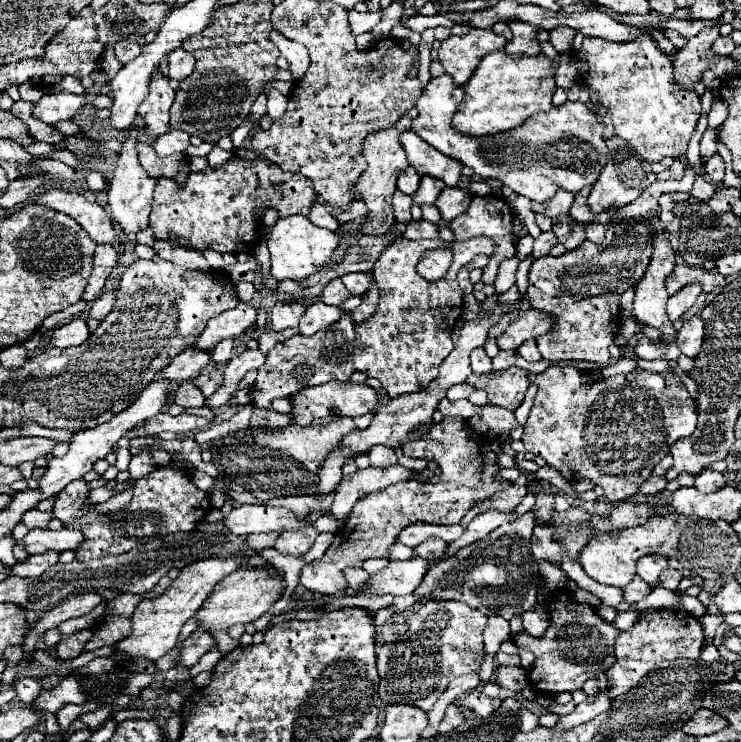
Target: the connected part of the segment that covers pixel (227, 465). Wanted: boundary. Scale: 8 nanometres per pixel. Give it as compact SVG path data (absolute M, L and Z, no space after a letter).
M334 418L326 426L300 428L296 424L270 430L270 432L238 432L226 436L212 446L212 464L218 468L220 476L230 484L238 484L262 502L270 502L280 496L306 496L316 494L316 476L326 460L326 456L340 446L344 434L358 430L350 418Z

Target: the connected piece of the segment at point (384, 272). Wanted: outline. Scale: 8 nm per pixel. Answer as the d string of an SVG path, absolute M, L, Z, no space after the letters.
M398 238L394 240L376 260L374 268L372 268L372 276L374 282L380 288L380 304L378 310L374 312L372 318L368 318L364 324L356 326L356 350L354 350L354 368L364 372L370 378L378 378L382 382L382 388L388 392L388 396L396 398L400 394L406 392L420 392L424 390L424 386L428 386L428 382L432 382L432 378L436 378L438 374L438 366L440 362L452 352L452 328L456 326L456 320L462 316L462 300L464 294L456 284L456 274L462 266L466 266L474 256L488 252L488 238L474 238L474 240L466 240L466 242L452 242L450 250L452 250L452 266L446 272L444 278L430 282L426 278L422 278L416 272L416 264L420 262L422 254L426 250L438 248L438 240L406 240L406 238Z

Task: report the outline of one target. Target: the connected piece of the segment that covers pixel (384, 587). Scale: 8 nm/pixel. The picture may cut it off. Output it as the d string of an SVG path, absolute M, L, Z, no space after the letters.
M414 556L410 560L390 560L384 572L370 576L368 588L372 596L384 596L384 594L406 596L416 590L426 572L428 572L428 562L420 556Z

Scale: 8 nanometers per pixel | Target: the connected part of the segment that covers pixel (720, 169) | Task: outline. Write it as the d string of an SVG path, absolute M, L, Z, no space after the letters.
M714 154L708 164L706 164L706 174L710 176L712 182L722 182L724 180L724 160L720 158L720 154Z

